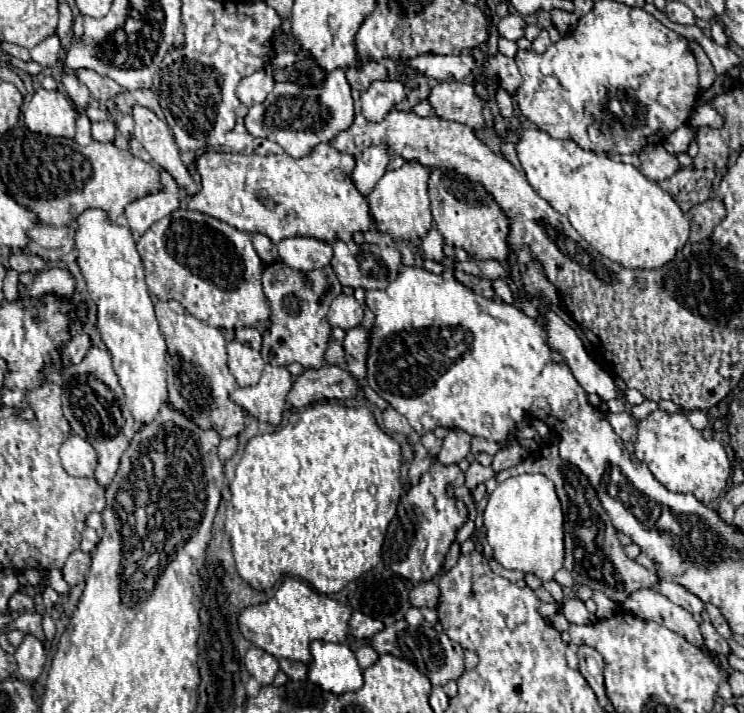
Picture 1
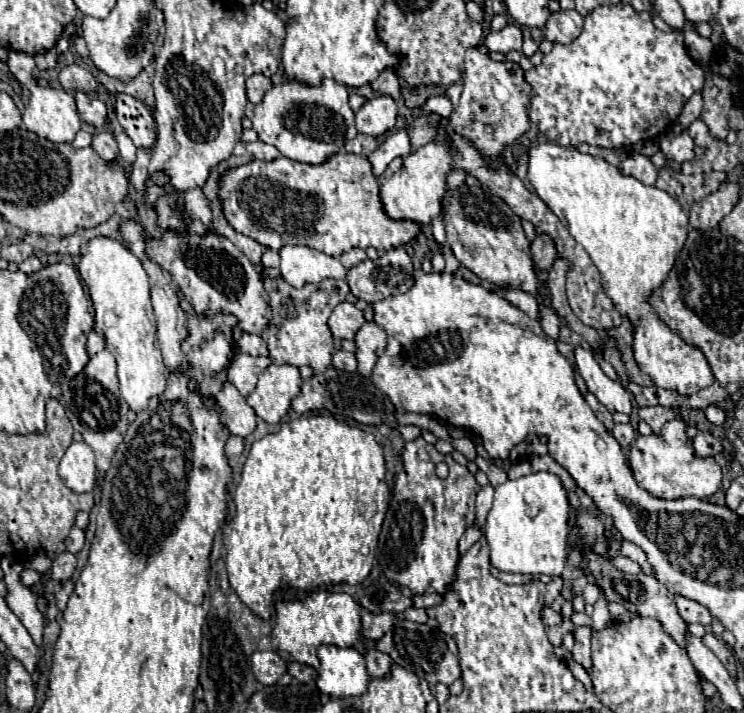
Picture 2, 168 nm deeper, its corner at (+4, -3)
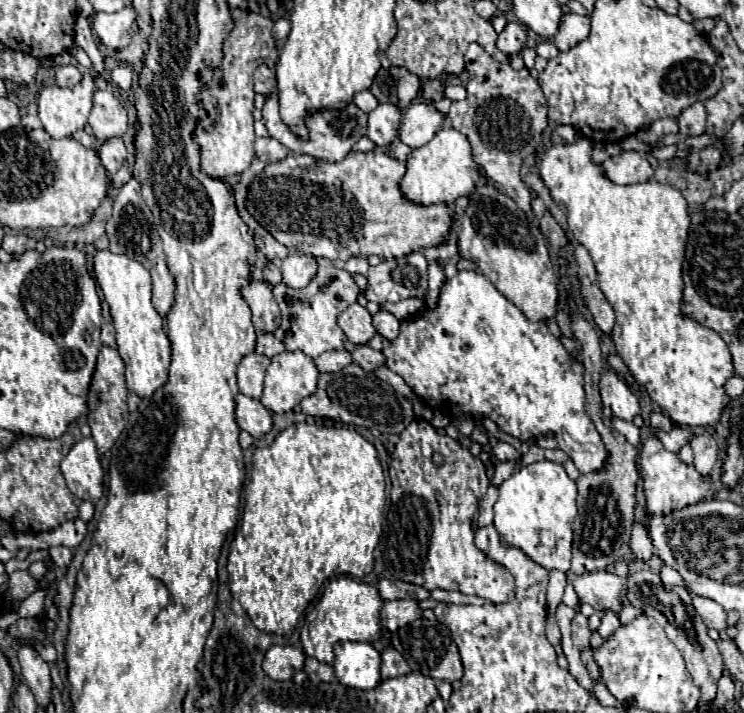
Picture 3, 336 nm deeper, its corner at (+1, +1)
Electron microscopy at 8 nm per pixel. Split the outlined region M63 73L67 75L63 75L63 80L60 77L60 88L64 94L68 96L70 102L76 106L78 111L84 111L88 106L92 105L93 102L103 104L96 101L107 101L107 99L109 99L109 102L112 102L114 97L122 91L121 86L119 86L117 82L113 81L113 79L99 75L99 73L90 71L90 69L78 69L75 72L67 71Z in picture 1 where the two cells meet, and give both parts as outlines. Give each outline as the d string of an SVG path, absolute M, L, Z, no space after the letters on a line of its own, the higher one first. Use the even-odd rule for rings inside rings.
M78 69L74 74L81 83L84 83L89 88L92 100L97 104L103 103L96 101L107 101L107 99L112 102L114 97L122 91L121 86L113 79L99 75L99 73L90 71L90 69Z
M72 71L63 72L63 80L60 77L60 88L68 96L70 102L76 106L78 111L84 111L88 106L92 105L93 100L89 92L89 88L81 83Z

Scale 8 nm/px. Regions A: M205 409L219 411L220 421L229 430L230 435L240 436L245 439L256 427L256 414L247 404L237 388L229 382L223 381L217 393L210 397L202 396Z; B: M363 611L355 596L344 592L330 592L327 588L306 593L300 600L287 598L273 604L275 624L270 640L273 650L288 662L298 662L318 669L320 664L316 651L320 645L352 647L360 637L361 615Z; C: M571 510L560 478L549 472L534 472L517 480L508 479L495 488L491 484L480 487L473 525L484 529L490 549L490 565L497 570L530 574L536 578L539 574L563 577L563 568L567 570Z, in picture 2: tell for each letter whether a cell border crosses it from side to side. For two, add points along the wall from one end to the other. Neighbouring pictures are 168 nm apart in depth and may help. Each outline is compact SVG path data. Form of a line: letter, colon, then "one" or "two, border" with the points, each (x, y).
A: one
B: one
C: two, border (494, 488), (493, 499), (486, 514), (484, 528)

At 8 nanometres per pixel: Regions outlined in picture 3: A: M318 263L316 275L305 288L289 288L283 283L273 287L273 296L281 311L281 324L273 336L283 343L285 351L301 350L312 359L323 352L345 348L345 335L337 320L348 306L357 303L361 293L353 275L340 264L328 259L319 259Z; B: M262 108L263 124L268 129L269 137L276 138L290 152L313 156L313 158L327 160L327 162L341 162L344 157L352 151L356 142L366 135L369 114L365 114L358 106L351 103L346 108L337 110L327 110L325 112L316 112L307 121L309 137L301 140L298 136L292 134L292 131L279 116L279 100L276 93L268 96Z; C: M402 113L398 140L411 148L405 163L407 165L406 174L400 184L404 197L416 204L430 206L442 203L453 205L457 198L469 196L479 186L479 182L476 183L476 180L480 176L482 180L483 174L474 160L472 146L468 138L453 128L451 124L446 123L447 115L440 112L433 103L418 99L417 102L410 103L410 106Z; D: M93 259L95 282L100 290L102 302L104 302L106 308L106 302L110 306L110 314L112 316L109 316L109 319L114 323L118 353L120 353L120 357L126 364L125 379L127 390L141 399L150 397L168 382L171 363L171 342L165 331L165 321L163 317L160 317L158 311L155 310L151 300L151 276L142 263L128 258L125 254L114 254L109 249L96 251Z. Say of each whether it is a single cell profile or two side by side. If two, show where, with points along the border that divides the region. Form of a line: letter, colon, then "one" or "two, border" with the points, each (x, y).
A: one
B: one
C: two, border (446, 123), (427, 142), (411, 149)
D: one

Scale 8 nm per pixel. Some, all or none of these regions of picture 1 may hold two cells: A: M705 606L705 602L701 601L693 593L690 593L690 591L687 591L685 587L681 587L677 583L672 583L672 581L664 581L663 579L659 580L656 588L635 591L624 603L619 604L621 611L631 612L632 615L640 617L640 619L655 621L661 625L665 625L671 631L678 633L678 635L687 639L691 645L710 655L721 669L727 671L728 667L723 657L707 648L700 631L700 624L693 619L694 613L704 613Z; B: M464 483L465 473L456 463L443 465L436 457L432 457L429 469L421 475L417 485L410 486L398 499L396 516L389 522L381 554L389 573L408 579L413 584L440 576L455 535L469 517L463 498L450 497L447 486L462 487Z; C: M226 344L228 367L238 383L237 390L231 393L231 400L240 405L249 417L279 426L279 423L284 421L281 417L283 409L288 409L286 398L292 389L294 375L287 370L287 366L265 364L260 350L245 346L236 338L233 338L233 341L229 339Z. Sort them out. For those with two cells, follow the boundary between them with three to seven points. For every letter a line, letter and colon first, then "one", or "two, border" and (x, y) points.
A: two, border (655, 589), (664, 594), (674, 604), (685, 608), (692, 614)
B: one
C: two, border (265, 364), (257, 382), (238, 388)

